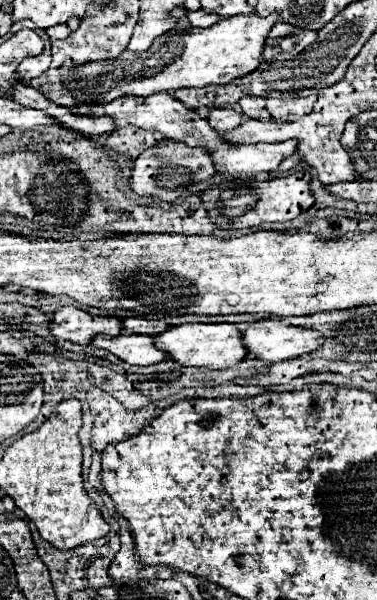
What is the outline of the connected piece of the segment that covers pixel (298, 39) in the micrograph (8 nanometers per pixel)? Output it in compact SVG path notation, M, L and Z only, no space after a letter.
M278 22L264 44L264 60L292 60L318 36L318 30L300 30L288 22Z

